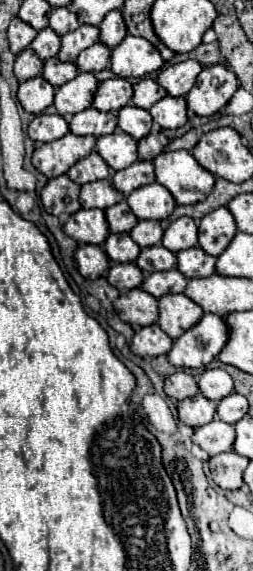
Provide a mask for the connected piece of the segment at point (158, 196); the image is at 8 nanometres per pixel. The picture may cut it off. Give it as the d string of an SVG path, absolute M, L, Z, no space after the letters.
M151 183L145 187L135 189L129 197L127 197L127 205L131 207L131 211L139 217L139 219L167 219L173 209L175 209L175 199L169 193L169 189L165 189L159 183Z

